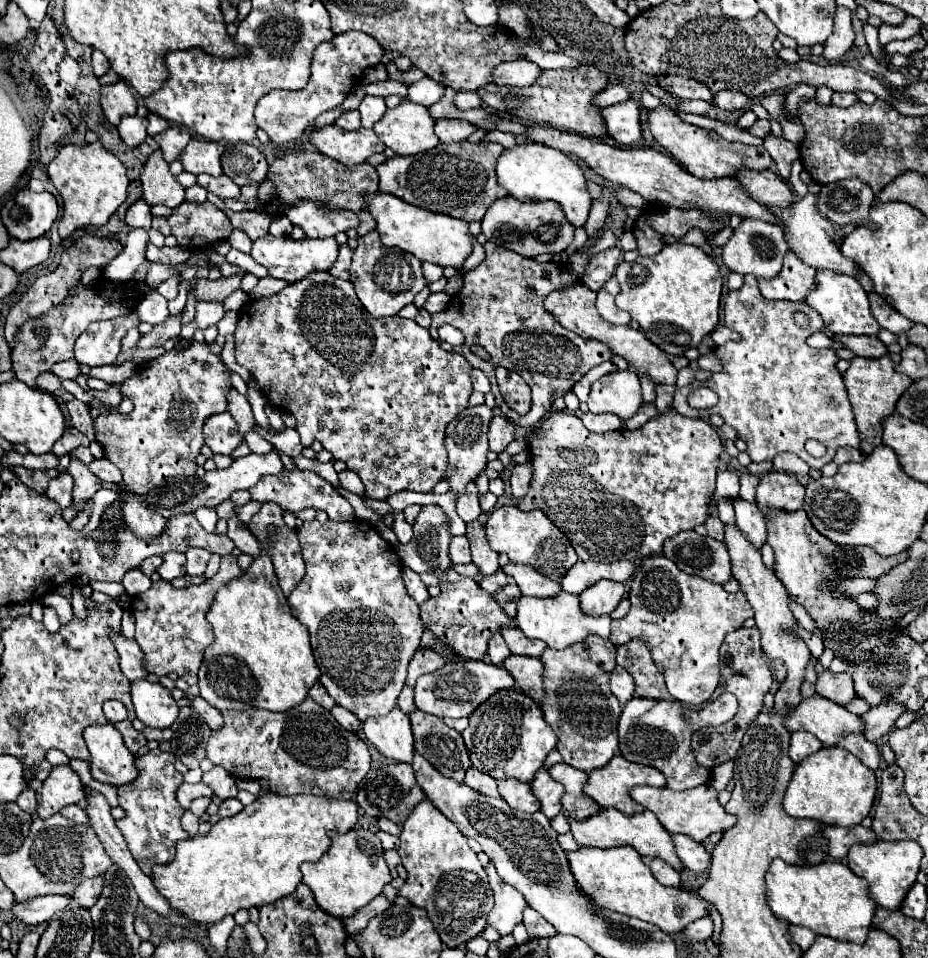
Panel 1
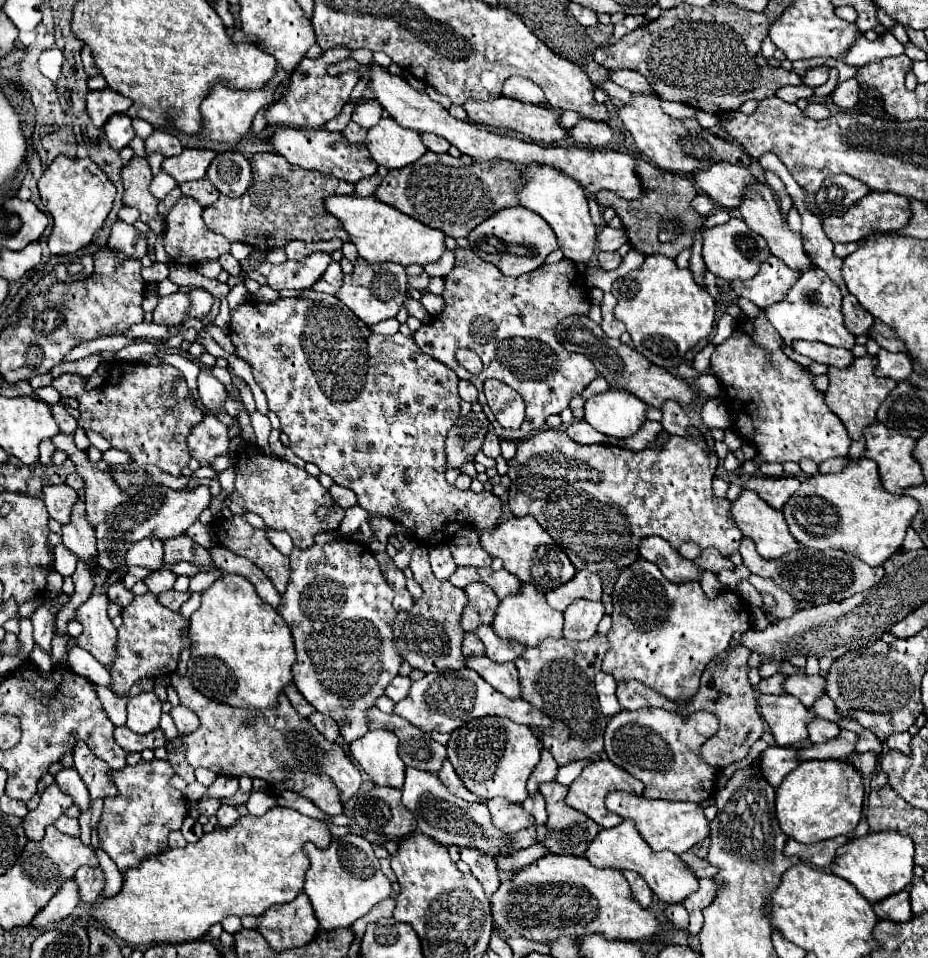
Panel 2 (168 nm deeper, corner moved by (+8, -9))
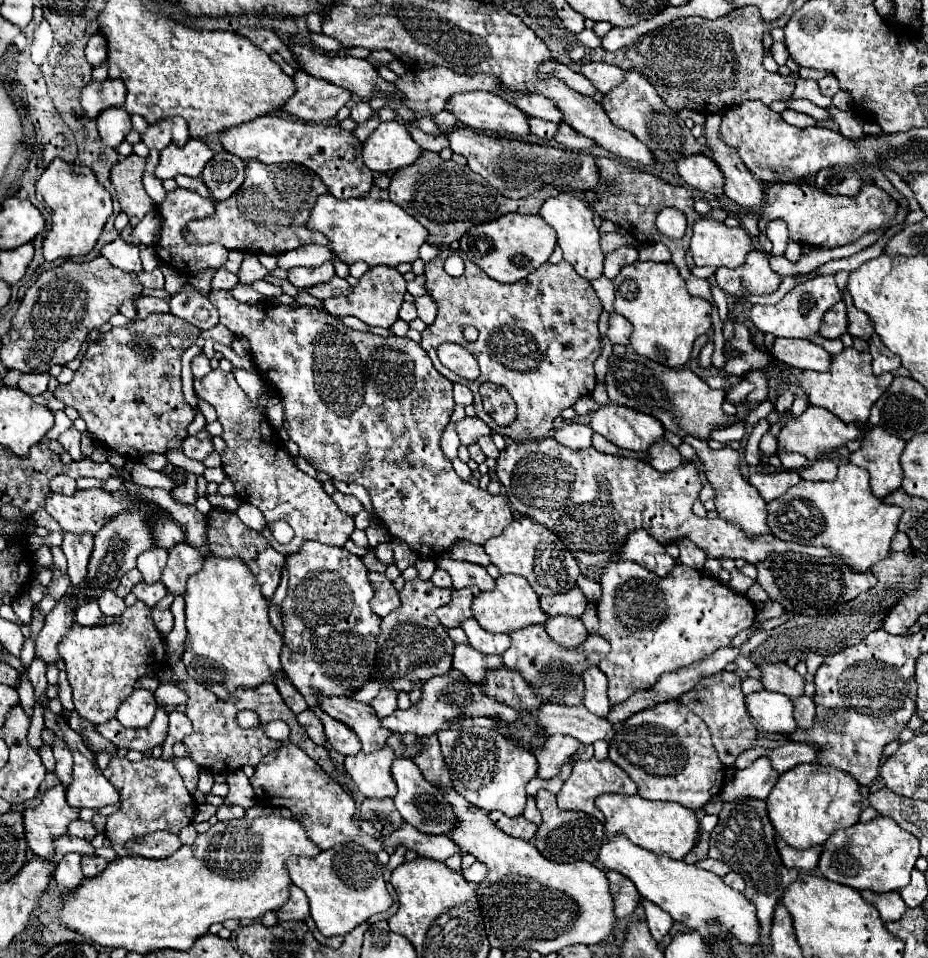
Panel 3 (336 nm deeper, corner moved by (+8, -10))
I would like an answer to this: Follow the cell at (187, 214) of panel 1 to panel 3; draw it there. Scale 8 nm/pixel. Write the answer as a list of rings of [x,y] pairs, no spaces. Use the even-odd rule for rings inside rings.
[[[177,188],[173,192],[167,192],[165,202],[159,206],[159,216],[163,220],[161,226],[161,238],[157,242],[157,254],[161,258],[163,264],[169,264],[173,268],[177,268],[181,274],[189,276],[197,270],[205,270],[205,268],[221,268],[227,262],[227,248],[221,248],[221,244],[189,244],[183,236],[185,224],[189,224],[195,218],[203,218],[203,216],[211,216],[213,214],[213,200],[205,200],[201,198],[197,192],[191,190],[183,190]]]

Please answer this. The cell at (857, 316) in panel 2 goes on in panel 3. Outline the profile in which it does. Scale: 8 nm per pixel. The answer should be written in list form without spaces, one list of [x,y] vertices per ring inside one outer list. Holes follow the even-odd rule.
[[[841,300],[839,304],[835,304],[823,318],[823,326],[821,326],[821,336],[823,338],[841,338],[847,332],[849,320],[847,320],[847,308],[845,302]]]

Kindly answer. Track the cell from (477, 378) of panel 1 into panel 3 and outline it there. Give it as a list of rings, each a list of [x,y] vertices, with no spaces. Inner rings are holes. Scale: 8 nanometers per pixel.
[[[455,384],[453,386],[453,396],[455,396],[455,402],[461,404],[461,406],[473,404],[473,392],[465,384]]]

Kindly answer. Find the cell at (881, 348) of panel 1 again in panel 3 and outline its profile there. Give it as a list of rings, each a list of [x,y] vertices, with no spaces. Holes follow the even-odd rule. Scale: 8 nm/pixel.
[[[777,338],[773,348],[771,348],[773,358],[779,362],[797,368],[797,370],[817,370],[817,372],[827,372],[831,368],[831,354],[811,342],[811,340],[785,340]]]

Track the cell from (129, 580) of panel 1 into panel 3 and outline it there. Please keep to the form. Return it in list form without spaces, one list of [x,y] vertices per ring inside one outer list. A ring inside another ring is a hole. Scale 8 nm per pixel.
[[[103,592],[103,596],[99,598],[99,608],[101,608],[103,614],[121,616],[123,610],[125,610],[125,602],[115,592]]]

